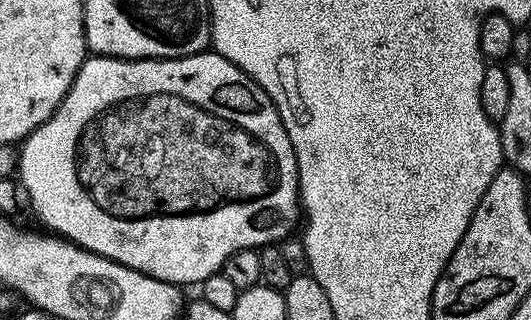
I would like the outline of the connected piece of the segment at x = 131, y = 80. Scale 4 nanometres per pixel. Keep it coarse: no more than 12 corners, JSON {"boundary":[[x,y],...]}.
{"boundary":[[212,49],[85,58],[19,144],[41,228],[203,283],[302,215]]}

